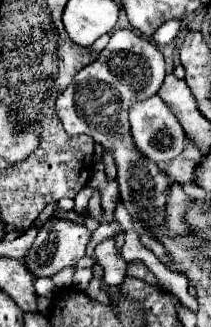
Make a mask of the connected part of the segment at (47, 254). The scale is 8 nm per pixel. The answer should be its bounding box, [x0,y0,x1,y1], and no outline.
[24,217,92,277]

